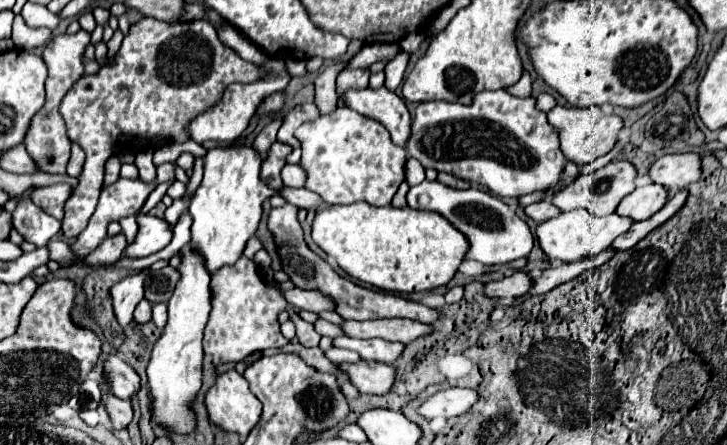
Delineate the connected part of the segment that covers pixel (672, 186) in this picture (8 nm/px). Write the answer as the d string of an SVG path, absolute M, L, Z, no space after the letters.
M669 154L651 166L651 178L669 190L681 190L701 178L701 154Z

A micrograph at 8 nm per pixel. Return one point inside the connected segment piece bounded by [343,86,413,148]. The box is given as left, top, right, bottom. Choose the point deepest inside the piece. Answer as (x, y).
(385, 106)

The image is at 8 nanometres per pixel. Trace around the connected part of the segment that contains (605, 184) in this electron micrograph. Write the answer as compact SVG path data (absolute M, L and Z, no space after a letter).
M617 160L617 162L609 162L607 166L595 170L593 174L583 174L579 176L573 184L565 186L559 194L555 194L553 204L559 206L563 212L567 210L575 210L575 208L585 208L591 214L597 216L607 216L611 212L615 212L615 208L619 206L619 202L631 194L631 190L635 188L635 178L637 178L637 168L627 162L627 160Z

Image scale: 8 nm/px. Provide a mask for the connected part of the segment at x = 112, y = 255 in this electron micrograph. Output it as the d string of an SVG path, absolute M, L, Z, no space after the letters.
M117 234L117 236L109 236L105 238L105 242L101 242L101 246L97 246L97 250L93 250L89 256L87 256L87 262L97 268L101 264L113 264L121 258L123 250L127 246L127 240L125 240L125 234Z

